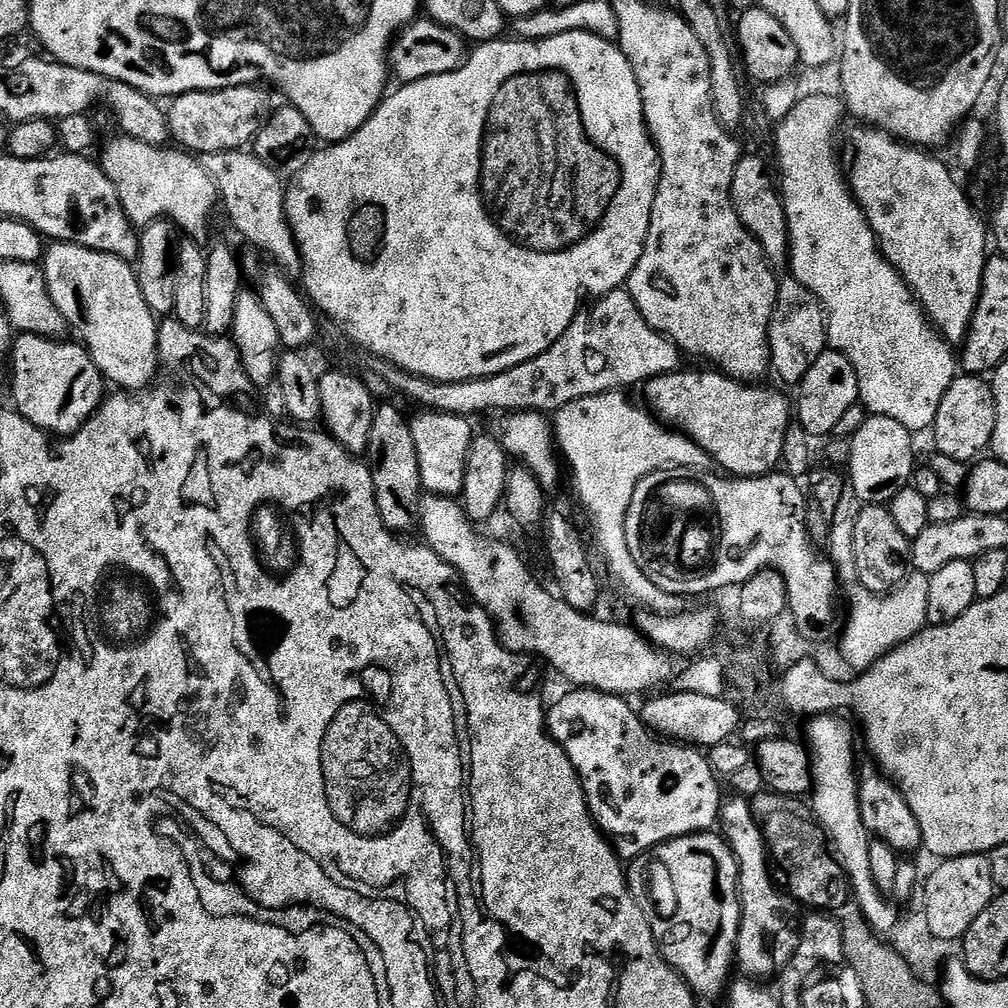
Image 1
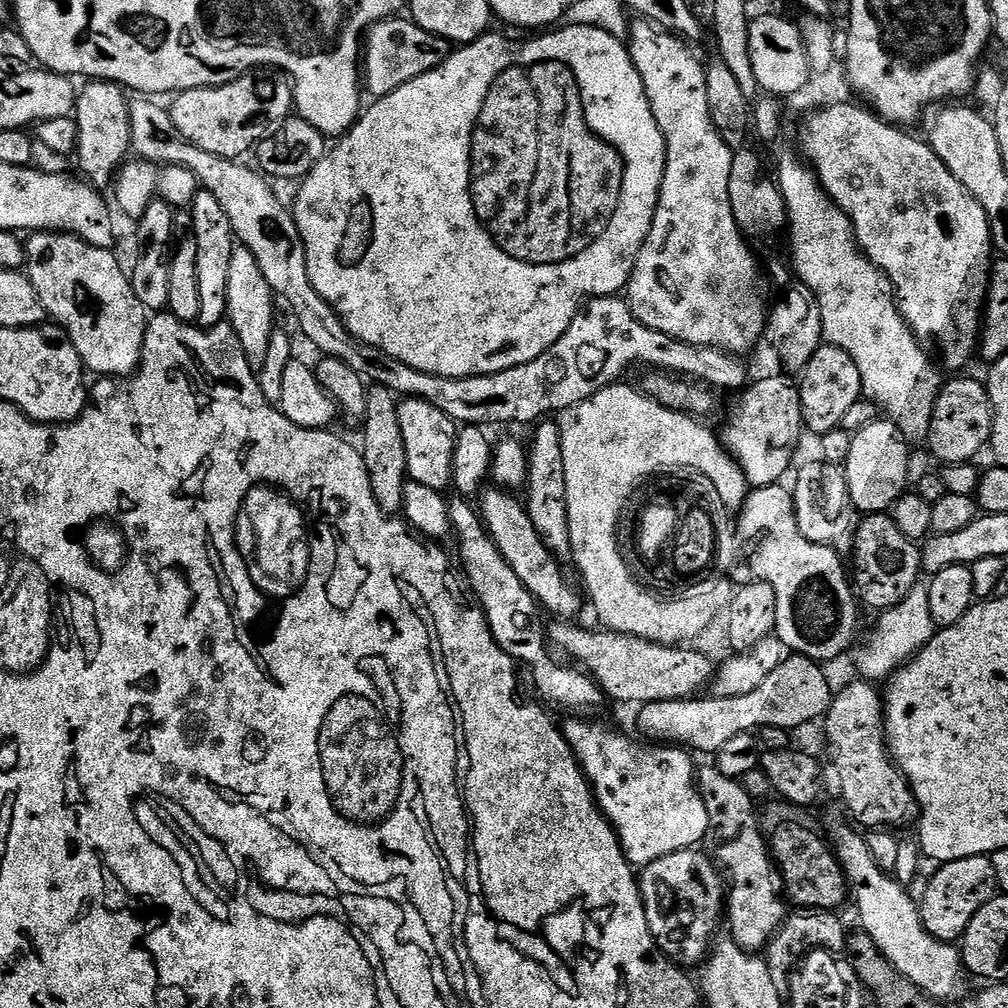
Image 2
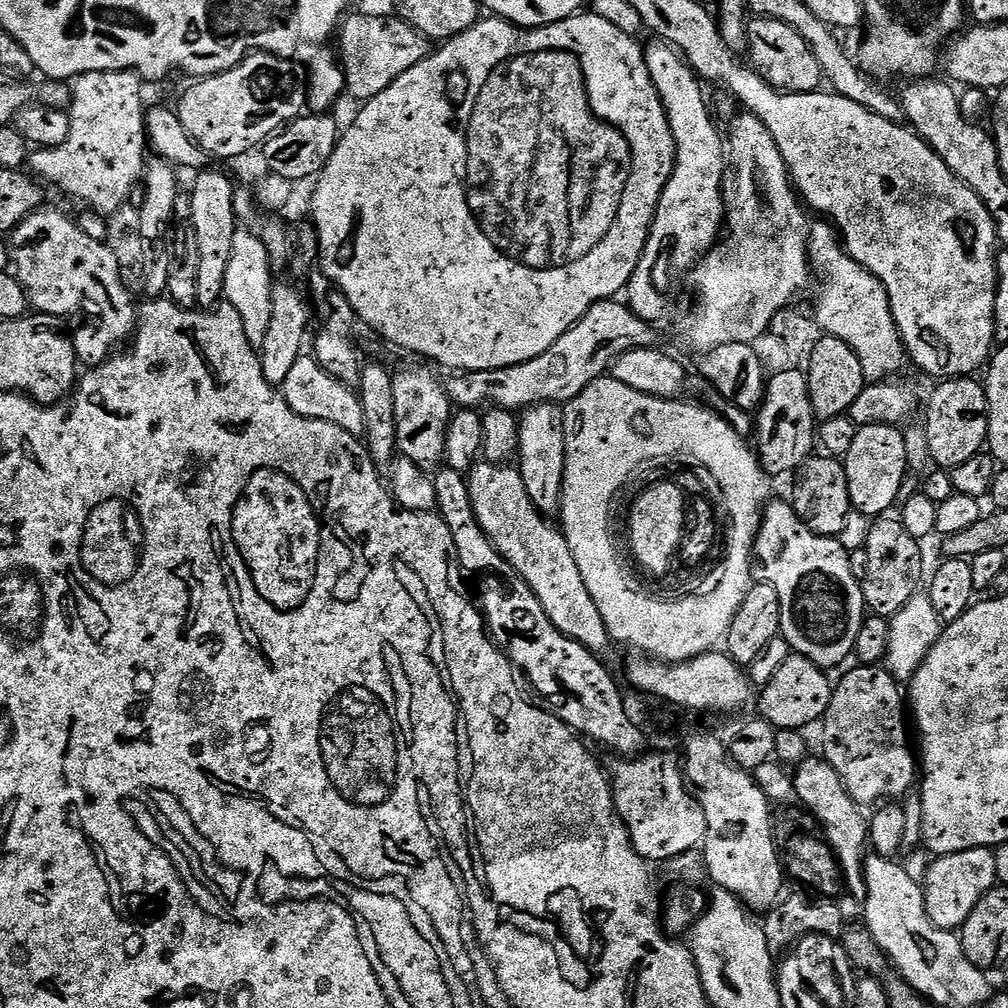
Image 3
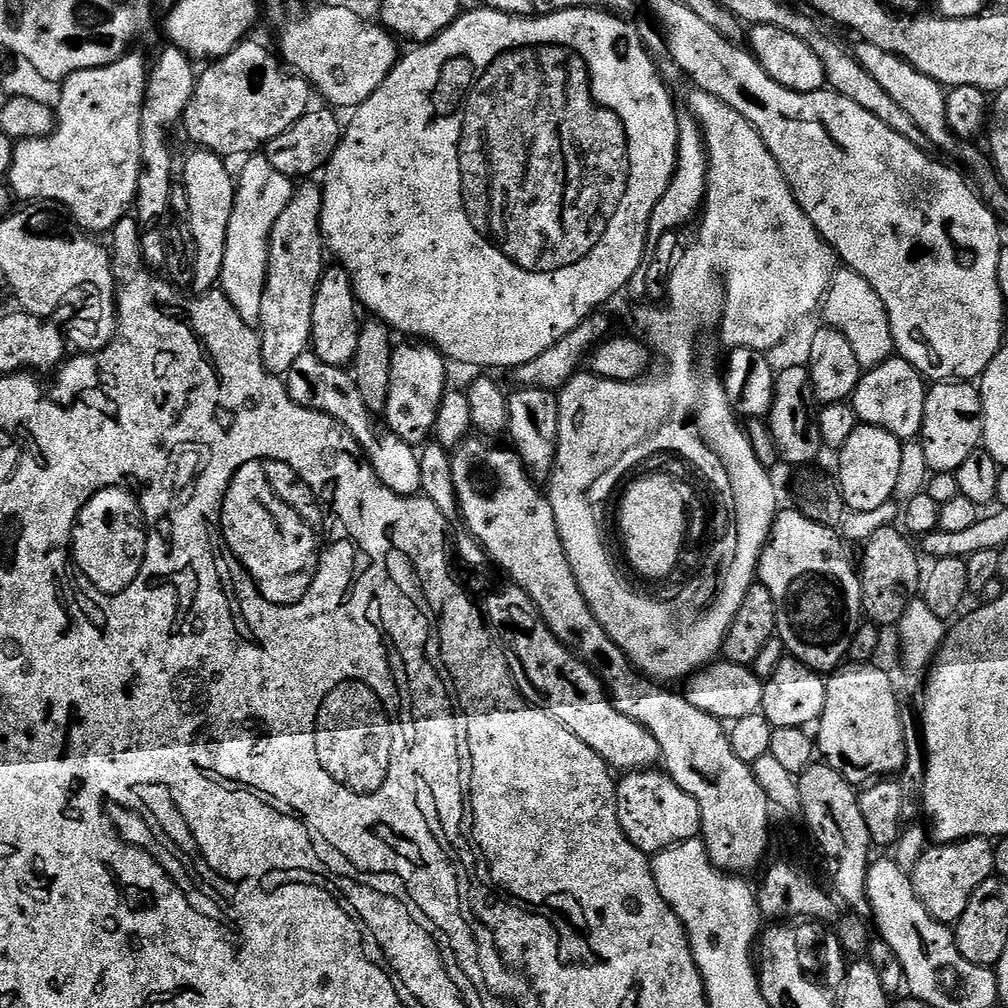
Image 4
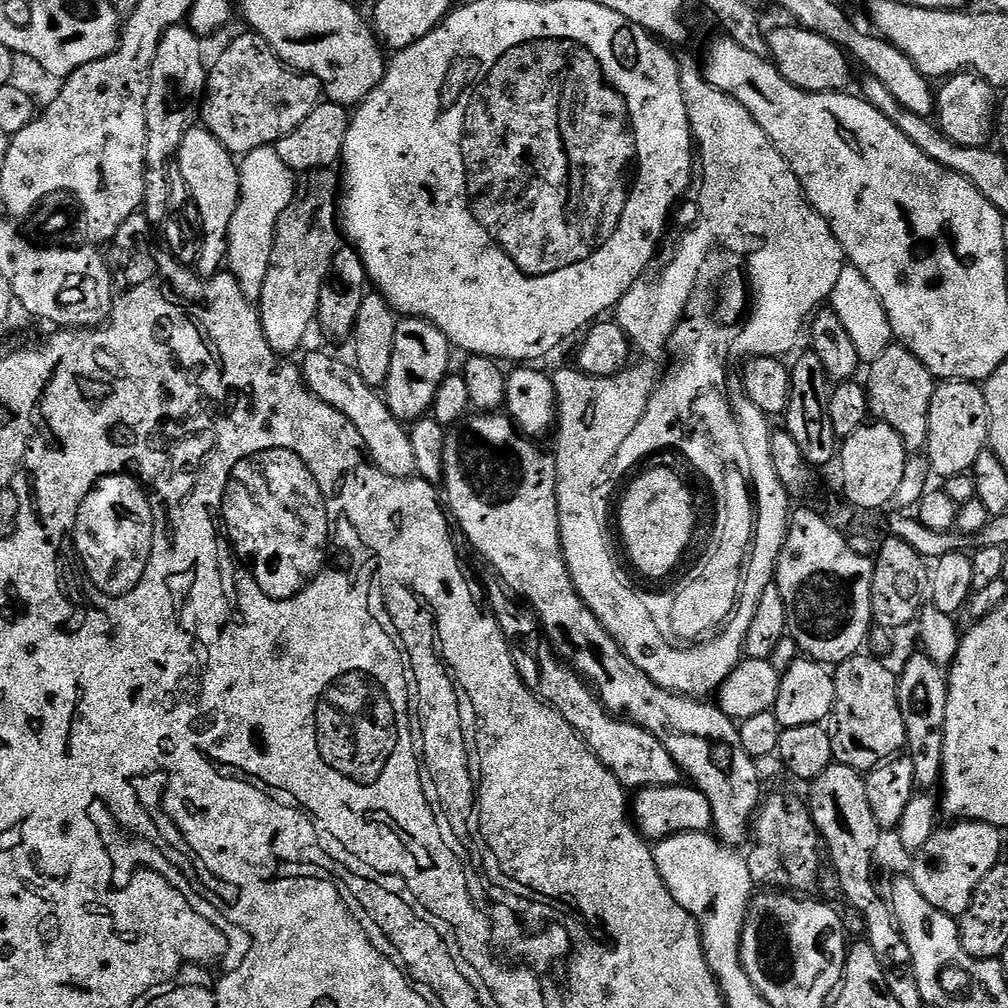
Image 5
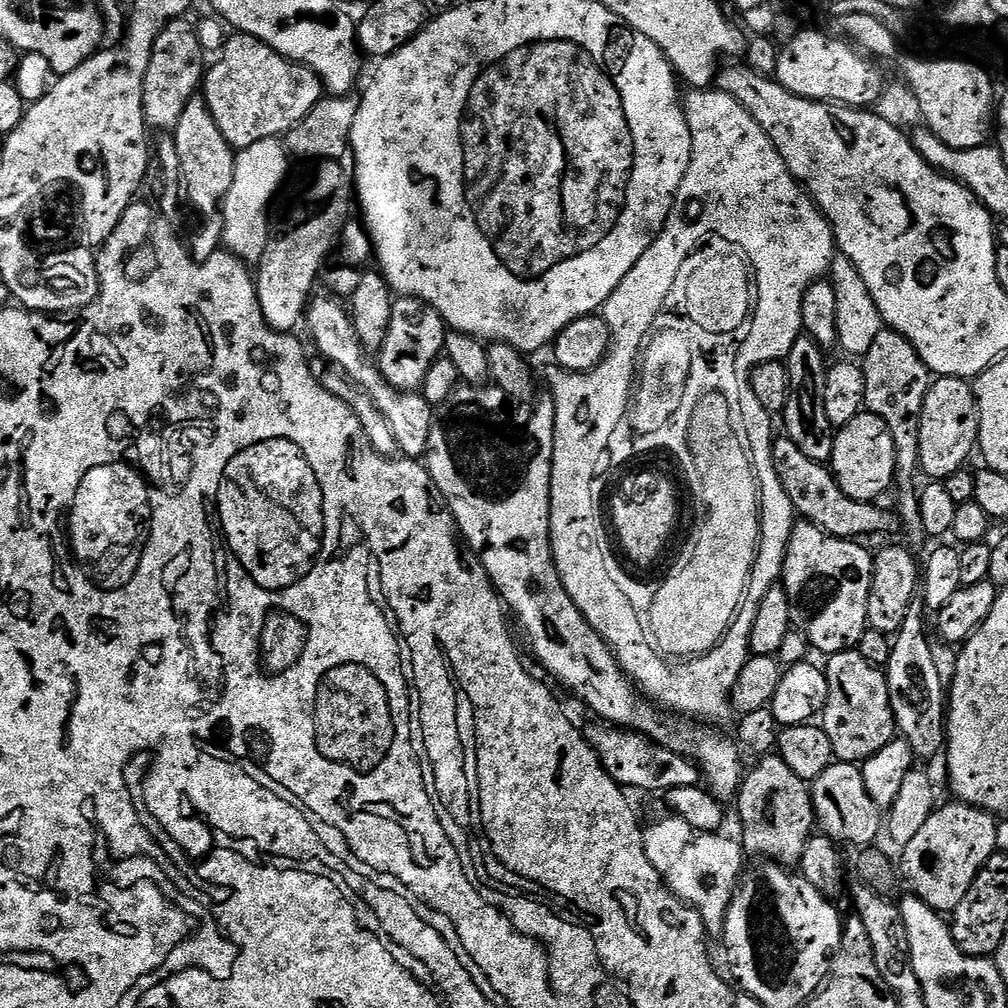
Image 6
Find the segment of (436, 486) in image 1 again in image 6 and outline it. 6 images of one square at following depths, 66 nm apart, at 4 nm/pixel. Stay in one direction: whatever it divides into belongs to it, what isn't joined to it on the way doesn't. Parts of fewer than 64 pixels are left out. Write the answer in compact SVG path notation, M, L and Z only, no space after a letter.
M410 296L393 299L389 329L378 353L380 374L397 392L415 393L423 389L424 379L444 352L446 325L444 319L428 304Z

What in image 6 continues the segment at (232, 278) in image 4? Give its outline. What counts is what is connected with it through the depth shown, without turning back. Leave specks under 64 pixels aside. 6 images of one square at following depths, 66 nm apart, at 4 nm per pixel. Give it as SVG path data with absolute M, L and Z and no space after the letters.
M279 139L254 142L254 146L239 149L235 157L234 178L222 205L222 244L240 261L259 262L268 242L268 207L288 176L290 157Z

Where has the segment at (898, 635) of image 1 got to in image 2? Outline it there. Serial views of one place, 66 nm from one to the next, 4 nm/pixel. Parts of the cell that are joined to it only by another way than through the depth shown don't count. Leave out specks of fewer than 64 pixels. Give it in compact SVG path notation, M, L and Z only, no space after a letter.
M918 582L902 598L900 604L883 609L879 613L872 633L864 640L860 649L857 647L856 668L861 677L869 682L884 682L891 677L894 670L899 669L913 654L920 651L931 638L934 625L930 618L930 598L928 585Z

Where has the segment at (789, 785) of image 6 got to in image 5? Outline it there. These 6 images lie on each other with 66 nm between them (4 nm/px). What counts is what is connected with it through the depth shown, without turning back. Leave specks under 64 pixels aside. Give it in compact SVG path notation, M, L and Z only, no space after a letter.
M780 792L768 795L761 801L753 817L750 838L754 842L746 854L753 885L760 888L790 891L808 896L818 889L818 877L822 868L818 846L819 832L813 822L809 805Z

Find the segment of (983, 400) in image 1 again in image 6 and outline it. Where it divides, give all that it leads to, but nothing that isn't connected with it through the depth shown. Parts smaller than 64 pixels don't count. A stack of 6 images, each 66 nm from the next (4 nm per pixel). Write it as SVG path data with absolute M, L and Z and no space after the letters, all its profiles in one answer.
M949 376L937 379L926 396L922 418L920 419L920 466L919 471L928 475L932 482L943 482L955 472L961 471L964 464L977 451L980 438L980 401L976 399L973 385L966 380L955 380Z

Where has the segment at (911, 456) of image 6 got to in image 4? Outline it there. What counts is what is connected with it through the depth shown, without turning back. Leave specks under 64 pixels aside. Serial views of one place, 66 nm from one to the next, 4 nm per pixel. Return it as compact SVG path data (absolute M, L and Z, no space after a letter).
M898 354L893 355L891 360L882 362L876 368L867 369L861 375L854 394L850 397L850 406L856 412L859 423L873 424L876 428L885 428L890 434L894 434L902 442L912 442L920 435L920 427L924 425L924 407L928 397L925 377L910 362L906 362Z

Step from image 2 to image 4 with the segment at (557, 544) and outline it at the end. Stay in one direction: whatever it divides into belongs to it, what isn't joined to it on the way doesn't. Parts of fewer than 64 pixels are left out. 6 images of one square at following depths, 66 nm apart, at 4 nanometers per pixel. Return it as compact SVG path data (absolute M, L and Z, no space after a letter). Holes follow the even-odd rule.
M522 386L508 396L508 430L511 447L520 456L524 469L532 479L544 482L551 477L556 466L558 426L560 425L560 397L551 389ZM544 480L544 481L543 481Z

